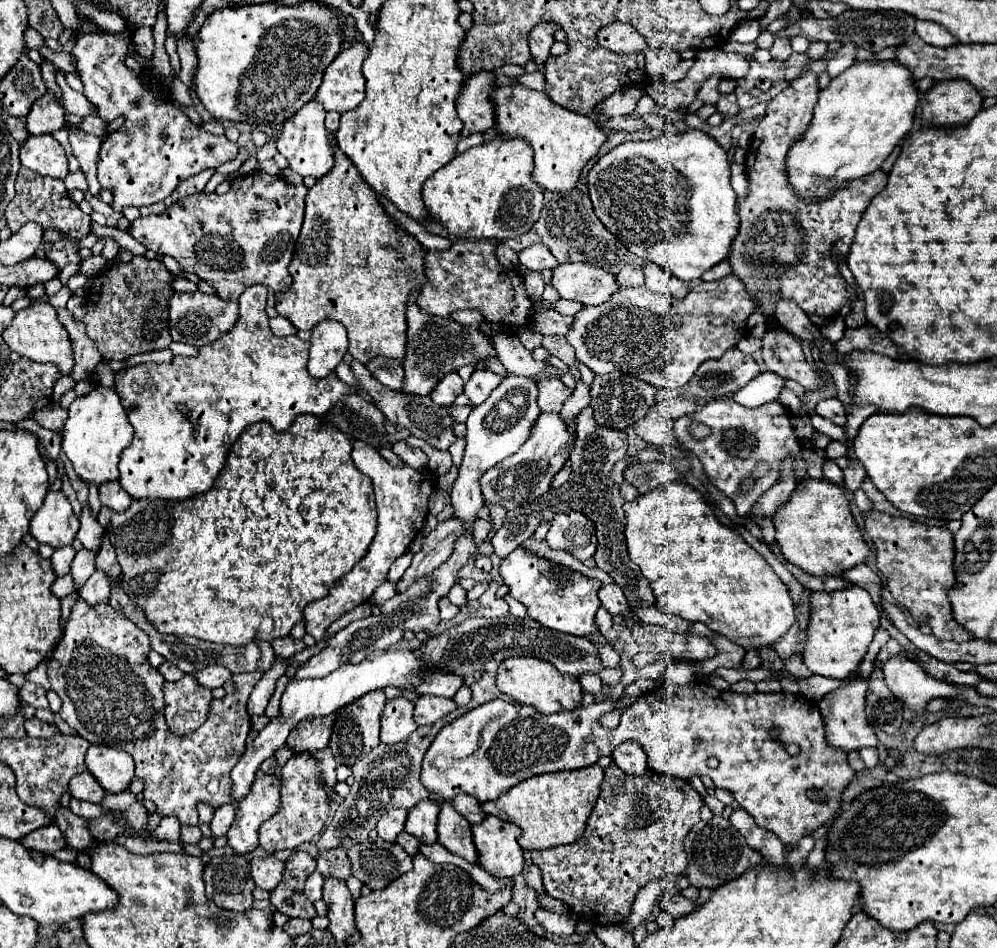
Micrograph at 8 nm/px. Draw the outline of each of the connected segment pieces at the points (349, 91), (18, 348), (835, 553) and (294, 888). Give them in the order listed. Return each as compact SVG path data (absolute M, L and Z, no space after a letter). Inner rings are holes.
M355 42L343 48L327 66L323 82L315 96L315 100L319 100L327 112L335 110L343 114L363 102L365 78L361 72L361 64L367 54L369 48L361 42Z
M37 300L33 306L19 310L15 314L11 326L5 328L3 340L13 352L21 354L23 358L43 362L43 364L47 364L47 362L55 364L63 376L69 376L73 370L73 354L71 354L71 342L67 338L67 330L59 322L57 312L49 302Z
M811 480L797 484L791 502L773 518L775 540L787 562L811 576L839 576L845 570L863 564L871 548L861 536L861 530L851 514L845 490L829 480Z
M295 850L289 860L285 862L285 870L283 870L283 878L277 884L277 888L271 892L271 904L287 914L289 918L315 918L315 908L313 904L307 900L307 896L303 894L303 884L307 880L307 876L313 874L317 862L313 856L309 856L307 852Z

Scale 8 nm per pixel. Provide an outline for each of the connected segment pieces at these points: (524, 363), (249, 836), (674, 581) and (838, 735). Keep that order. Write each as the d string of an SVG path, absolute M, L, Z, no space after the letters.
M499 334L493 338L495 348L497 348L497 358L501 364L507 368L509 374L523 374L537 378L543 370L547 370L551 364L549 362L539 362L531 356L531 352L513 336L513 334Z
M263 772L255 774L255 782L251 784L247 796L239 800L237 816L233 826L227 832L227 844L233 848L235 854L251 854L257 842L259 826L279 810L279 778L267 776Z
M669 482L669 484L663 484L659 486L657 490L651 490L647 494L641 494L637 496L633 502L625 502L625 516L627 516L627 524L625 524L625 540L627 540L627 550L629 550L629 558L641 568L643 576L649 580L651 584L651 590L655 594L655 604L661 612L665 614L679 614L681 618L693 622L693 620L699 620L703 622L709 630L713 632L719 632L723 636L727 636L731 642L743 646L743 648L763 648L763 646L771 646L773 642L777 642L793 624L795 624L795 606L793 606L793 600L789 596L789 590L787 586L779 580L779 576L773 572L773 568L765 562L765 558L753 550L743 538L741 534L735 534L731 528L723 526L715 516L713 512L707 508L707 504L703 502L701 494L695 492L689 484L685 482Z
M857 678L847 686L833 690L817 704L825 722L825 734L829 746L841 748L845 752L851 752L855 748L865 748L865 746L879 746L879 738L875 736L873 728L865 718L865 692L867 692L867 682Z

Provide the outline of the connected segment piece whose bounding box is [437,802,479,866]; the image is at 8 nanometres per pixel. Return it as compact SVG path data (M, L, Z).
M451 802L441 804L439 822L437 822L437 842L447 848L451 854L465 858L469 864L479 866L479 852L473 844L473 834L467 818L453 810Z

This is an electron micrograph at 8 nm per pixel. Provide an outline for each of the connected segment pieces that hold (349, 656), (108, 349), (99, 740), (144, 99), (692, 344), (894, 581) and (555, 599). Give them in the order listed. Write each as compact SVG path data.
M459 538L455 544L455 550L451 554L451 558L439 568L435 570L435 574L431 574L431 578L421 578L419 582L415 582L415 586L411 586L411 590L407 590L407 594L397 594L391 600L387 600L381 606L381 616L367 616L363 620L351 622L347 628L339 630L335 636L331 636L327 640L327 646L311 656L305 664L301 664L295 672L295 680L307 680L307 678L325 678L327 674L331 674L333 670L337 670L343 664L359 664L365 658L371 658L371 654L375 650L381 648L389 648L391 644L399 642L405 630L429 630L433 632L439 626L439 608L437 608L437 600L441 596L445 596L449 592L449 588L457 582L457 570L467 562L467 558L471 558L471 554L481 552L481 554L493 554L493 546L491 542L483 542L481 548L473 544L473 538Z
M133 256L129 262L113 264L107 272L99 274L87 290L87 314L83 324L87 336L95 342L105 360L127 360L139 352L167 348L173 338L169 334L167 304L175 294L175 276L159 260Z
M79 600L71 608L69 620L63 624L65 632L57 648L53 650L53 656L47 660L47 678L51 682L51 690L59 694L63 700L61 706L61 718L83 738L89 740L89 744L101 744L101 746L113 746L129 752L135 760L135 778L143 780L143 798L151 800L155 804L155 812L159 816L177 816L181 824L197 826L197 804L205 802L213 808L219 808L223 804L233 802L231 796L231 768L239 762L239 758L245 752L245 740L251 730L251 716L247 712L247 698L253 690L253 686L259 682L259 678L273 666L275 654L271 650L269 642L255 644L261 650L259 666L253 672L235 674L233 682L237 684L235 694L227 694L221 700L211 700L211 708L207 714L207 720L191 734L177 736L175 732L167 730L167 722L163 716L163 676L157 668L153 668L147 662L147 650L151 650L149 636L139 630L129 618L123 618L117 610L107 606L87 606L87 602Z
M131 26L125 28L125 40L109 34L83 34L73 54L77 58L77 74L85 86L85 96L97 106L103 120L125 116L125 124L103 140L97 178L101 188L113 194L111 208L123 212L127 206L149 206L167 198L175 186L207 168L217 168L237 156L237 146L225 136L213 136L193 124L179 108L169 104L169 94L157 82L143 82L123 64L127 56L127 40Z
M729 274L729 276L725 276L725 278L717 280L717 282L699 282L683 300L667 298L667 296L663 296L663 294L655 294L655 292L647 290L645 286L643 286L643 288L619 288L607 302L603 302L603 304L599 304L599 306L587 306L587 308L583 308L581 312L577 312L577 314L573 316L573 324L569 326L569 332L565 334L565 340L575 348L575 354L577 354L577 358L579 358L579 362L587 364L595 374L609 374L609 372L619 370L619 372L631 374L631 376L635 376L635 378L641 378L643 382L649 382L649 384L655 386L655 388L681 390L681 388L691 380L691 376L693 376L695 370L701 366L701 362L705 362L707 358L721 358L723 352L727 352L729 348L735 348L735 346L737 346L737 342L747 334L745 322L747 322L747 316L753 312L753 308L755 308L755 304L753 304L753 294L749 294L749 292L745 290L745 286L741 286L739 278L735 278L733 274Z
M879 510L867 512L865 528L877 550L877 568L887 578L887 586L893 598L911 612L919 626L929 626L931 634L939 640L969 642L973 634L957 624L953 618L953 608L949 602L949 590L957 586L957 576L953 568L955 542L953 534L941 526L927 526L905 516L893 518Z
M523 548L513 550L503 560L499 574L509 586L509 594L525 604L527 616L537 620L539 624L573 636L589 636L599 632L595 624L595 612L601 606L597 598L597 592L601 588L599 580L587 578L559 564L543 562L543 558L531 558L531 554L527 554L527 550Z

